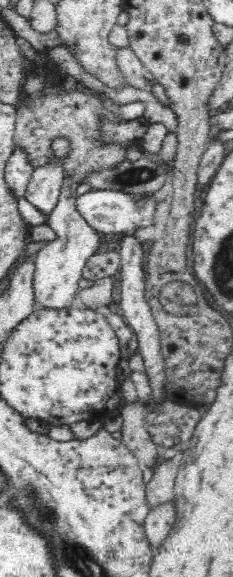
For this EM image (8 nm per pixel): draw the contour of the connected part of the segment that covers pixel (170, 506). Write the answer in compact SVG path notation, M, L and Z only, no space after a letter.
M174 501L150 509L143 525L146 539L152 548L157 549L166 541L175 526L175 518Z

